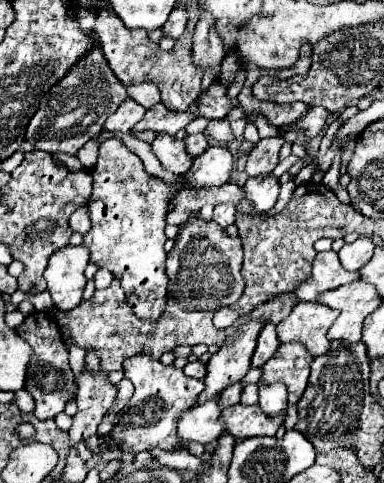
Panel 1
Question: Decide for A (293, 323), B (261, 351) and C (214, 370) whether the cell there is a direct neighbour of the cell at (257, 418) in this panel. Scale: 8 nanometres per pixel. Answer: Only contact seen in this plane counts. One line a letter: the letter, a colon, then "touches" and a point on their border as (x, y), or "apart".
A: apart
B: apart
C: apart

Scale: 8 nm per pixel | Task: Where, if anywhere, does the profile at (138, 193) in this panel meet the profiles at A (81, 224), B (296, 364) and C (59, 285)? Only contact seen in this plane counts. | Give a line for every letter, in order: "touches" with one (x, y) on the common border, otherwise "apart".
A: touches (90, 220)
B: apart
C: touches (88, 252)

